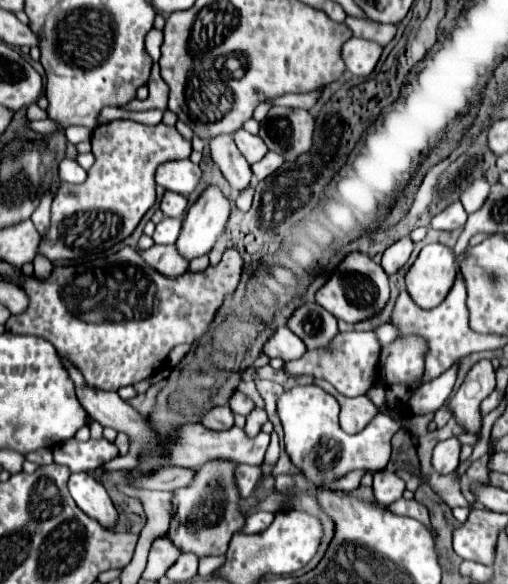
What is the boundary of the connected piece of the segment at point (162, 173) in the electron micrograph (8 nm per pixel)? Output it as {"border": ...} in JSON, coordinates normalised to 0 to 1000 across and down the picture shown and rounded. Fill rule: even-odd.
{"border":[[[339,274],[315,281],[307,291],[307,315],[323,318],[335,329],[350,329],[358,336],[374,336],[394,315],[398,291],[390,281],[366,274]]]}

